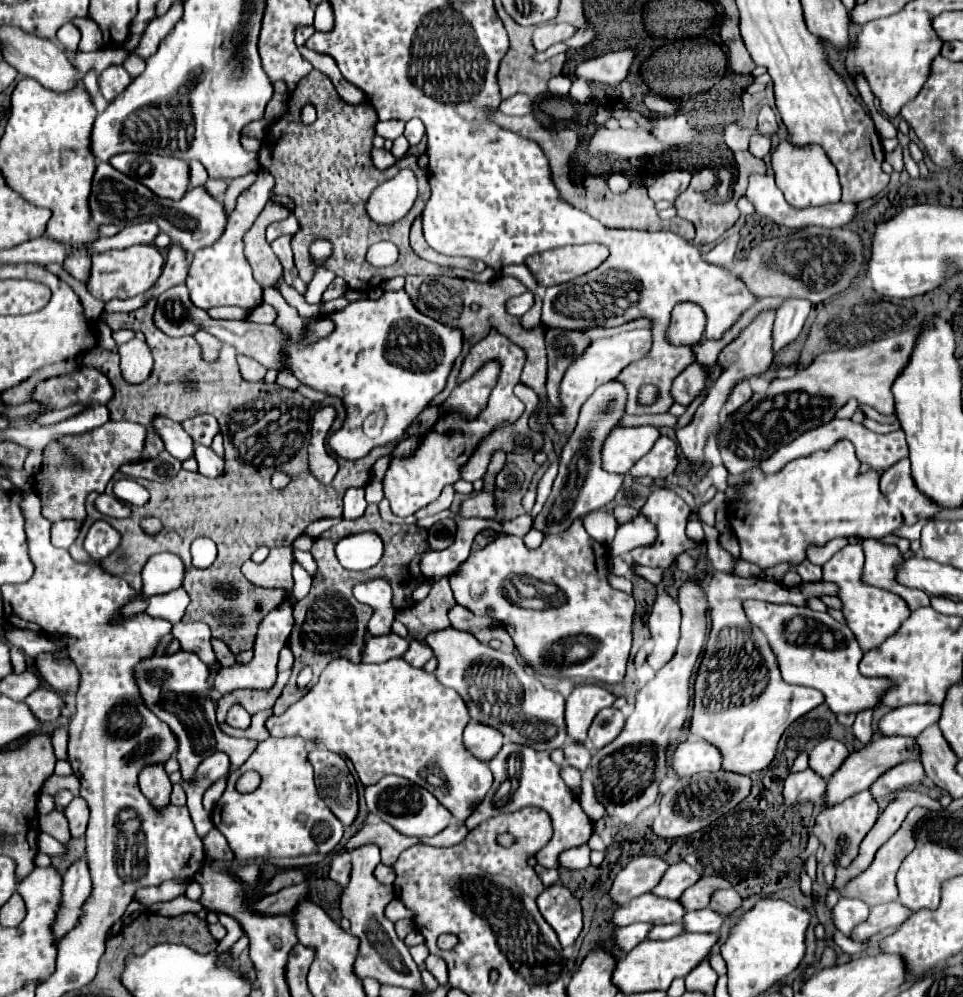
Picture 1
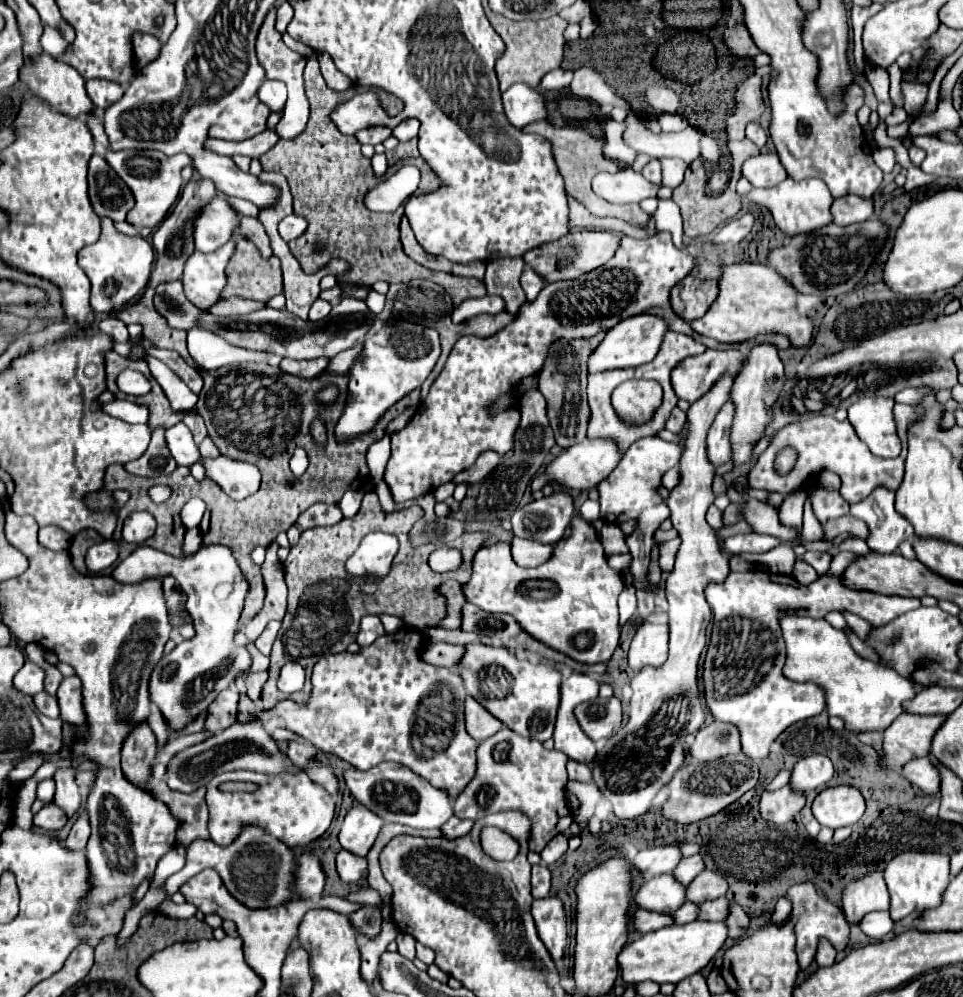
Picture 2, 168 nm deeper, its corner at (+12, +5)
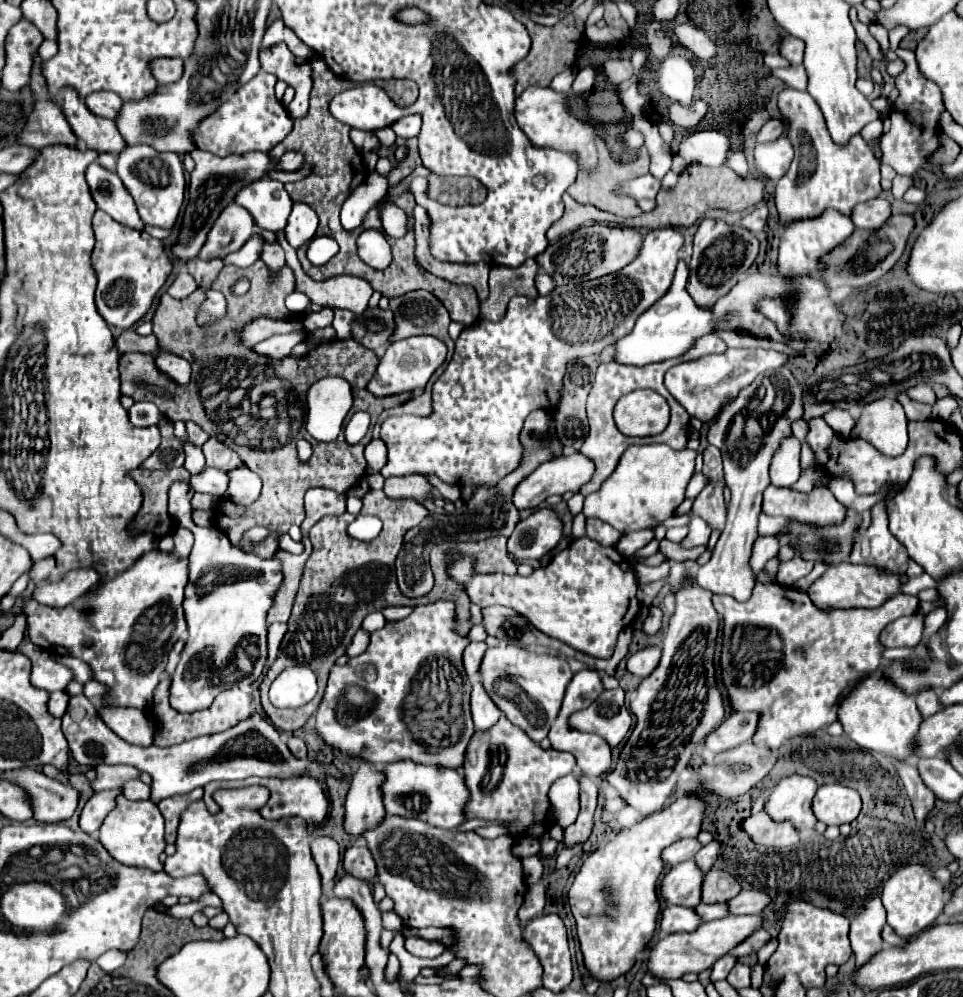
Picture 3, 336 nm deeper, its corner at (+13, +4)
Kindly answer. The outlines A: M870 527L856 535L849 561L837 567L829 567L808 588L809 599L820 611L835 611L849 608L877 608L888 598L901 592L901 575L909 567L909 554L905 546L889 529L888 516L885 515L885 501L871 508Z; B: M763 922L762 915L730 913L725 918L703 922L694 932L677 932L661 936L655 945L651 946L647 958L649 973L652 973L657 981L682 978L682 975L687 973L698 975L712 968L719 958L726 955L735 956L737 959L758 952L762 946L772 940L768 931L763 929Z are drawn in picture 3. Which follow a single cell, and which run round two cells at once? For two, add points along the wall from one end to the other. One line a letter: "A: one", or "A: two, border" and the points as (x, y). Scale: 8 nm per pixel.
A: two, border (849, 562), (872, 566), (885, 573), (900, 575)
B: two, border (762, 927), (758, 928), (734, 947), (729, 954)

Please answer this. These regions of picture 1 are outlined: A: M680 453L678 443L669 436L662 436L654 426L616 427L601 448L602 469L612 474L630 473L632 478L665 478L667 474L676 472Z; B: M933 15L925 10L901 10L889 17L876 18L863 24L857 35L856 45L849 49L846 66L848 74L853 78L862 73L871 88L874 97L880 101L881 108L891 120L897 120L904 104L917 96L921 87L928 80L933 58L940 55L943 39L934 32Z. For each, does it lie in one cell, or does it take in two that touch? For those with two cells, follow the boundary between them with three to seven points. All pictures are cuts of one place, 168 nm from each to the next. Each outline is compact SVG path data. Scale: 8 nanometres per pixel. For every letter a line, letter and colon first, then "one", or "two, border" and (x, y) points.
A: two, border (661, 435), (628, 470), (629, 472)
B: one

